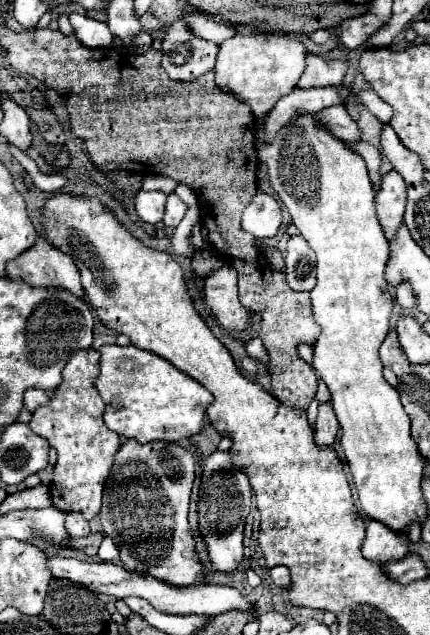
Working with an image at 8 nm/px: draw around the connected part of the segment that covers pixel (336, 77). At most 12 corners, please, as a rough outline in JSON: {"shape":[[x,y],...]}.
{"shape":[[308,53],[300,89],[336,87],[348,109],[344,87],[348,65]]}

